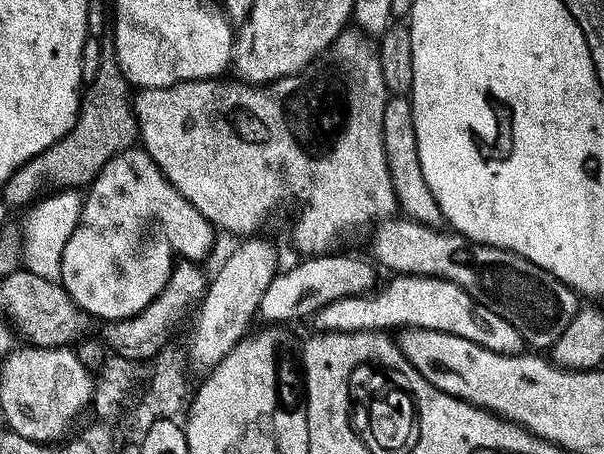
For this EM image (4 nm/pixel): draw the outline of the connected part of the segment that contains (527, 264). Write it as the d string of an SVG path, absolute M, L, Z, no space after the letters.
M404 216L385 219L373 232L372 257L382 267L393 270L389 272L394 275L414 274L459 284L476 302L515 324L526 343L538 351L552 348L559 336L567 332L571 320L575 320L579 309L577 291L515 252L472 242L456 232L443 234L442 229L424 226Z

